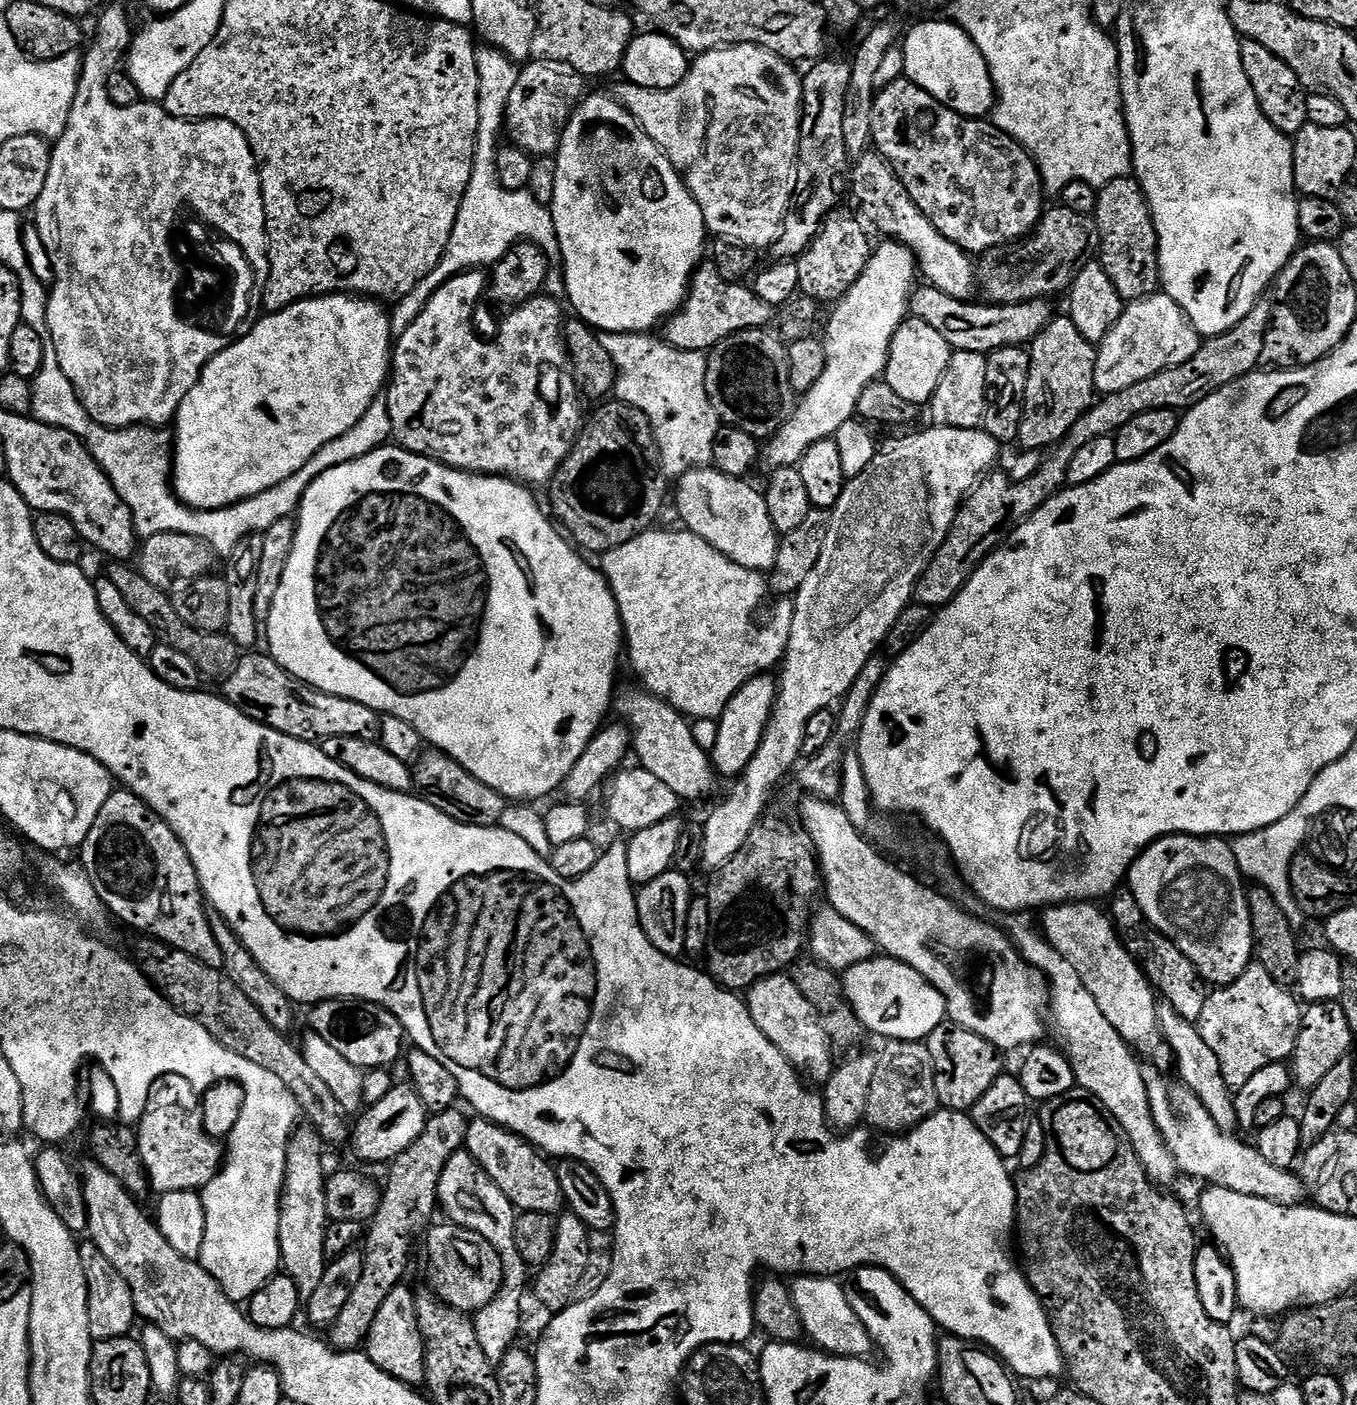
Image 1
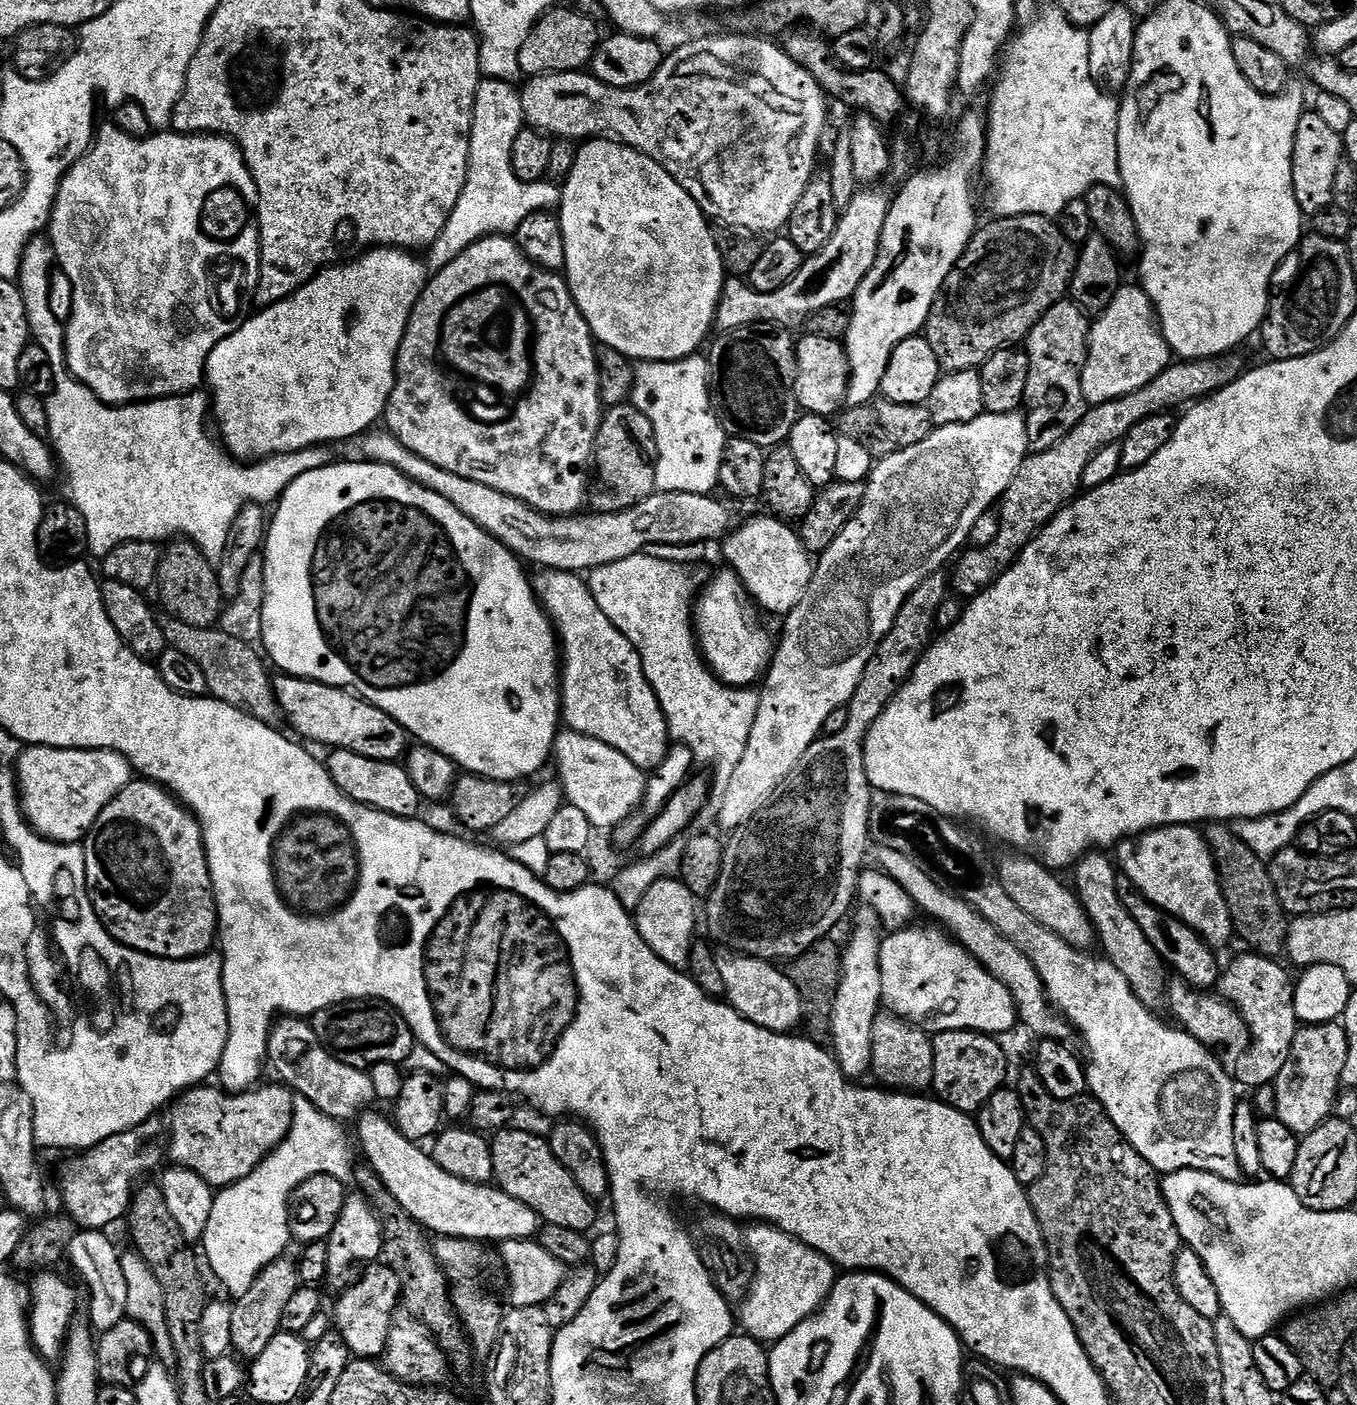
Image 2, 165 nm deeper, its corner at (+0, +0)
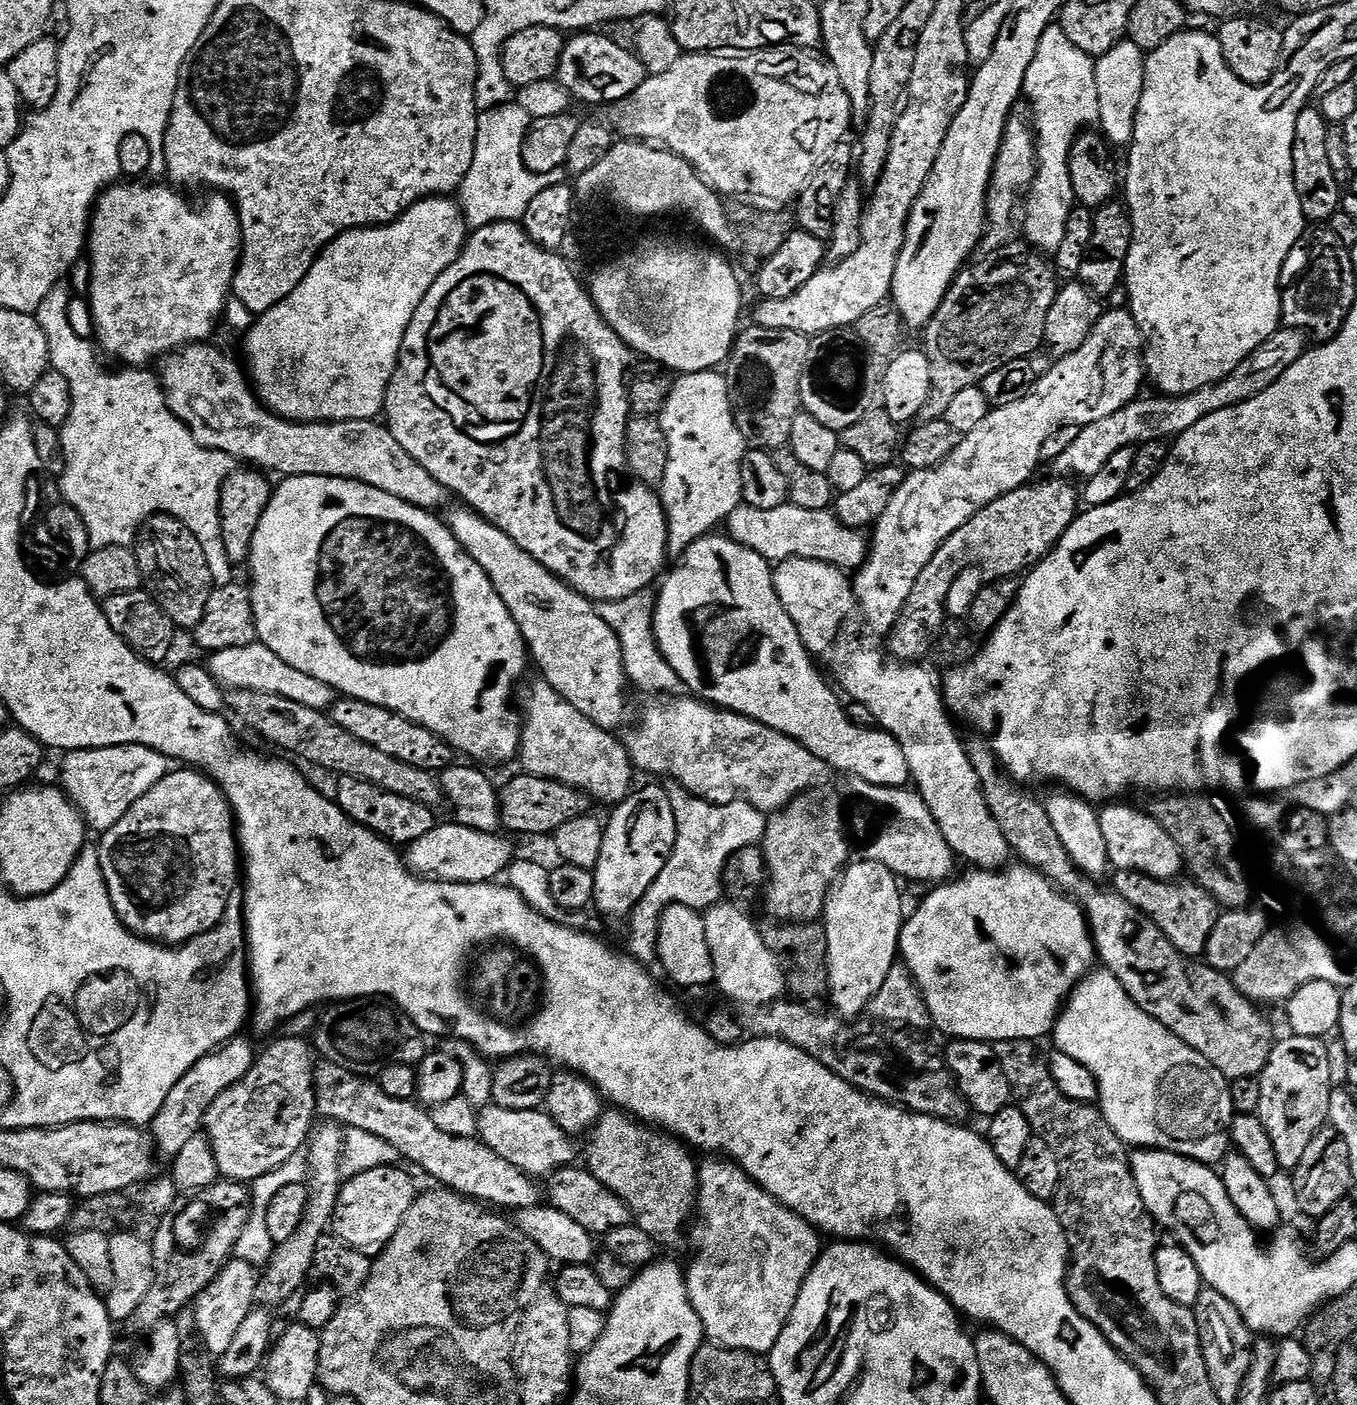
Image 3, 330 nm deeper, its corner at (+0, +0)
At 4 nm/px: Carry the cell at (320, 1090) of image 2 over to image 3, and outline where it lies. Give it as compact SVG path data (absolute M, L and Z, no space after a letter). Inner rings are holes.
M325 1060L319 1061L315 1065L313 1085L316 1089L316 1110L323 1119L348 1128L365 1130L368 1134L382 1138L384 1142L390 1143L390 1146L394 1146L398 1150L401 1159L416 1164L430 1177L442 1183L439 1185L445 1189L456 1192L460 1196L467 1196L477 1202L488 1202L490 1204L487 1205L501 1209L519 1210L541 1203L540 1192L536 1189L537 1181L533 1177L518 1170L518 1166L510 1165L510 1162L506 1162L478 1138L457 1138L452 1134L443 1133L435 1125L431 1113L417 1101L391 1098L388 1094L383 1093L377 1081Z

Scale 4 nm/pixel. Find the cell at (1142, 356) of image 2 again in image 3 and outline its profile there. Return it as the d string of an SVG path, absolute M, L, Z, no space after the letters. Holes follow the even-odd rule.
M1127 307L1124 308L1116 308L1113 310L1113 312L1105 311L1103 315L1101 315L1100 321L1094 326L1094 330L1090 334L1090 338L1086 338L1086 342L1082 342L1082 346L1078 346L1078 350L1074 350L1070 353L1068 356L1062 356L1059 357L1055 361L1056 365L1053 366L1052 369L1049 370L1048 373L1037 375L1036 382L1033 384L1032 389L1030 389L1029 392L1026 393L1025 396L1022 398L1018 398L1018 402L1010 402L1006 406L1002 406L1001 408L993 407L989 412L986 414L986 418L982 418L982 423L979 424L979 426L974 426L974 430L970 430L969 432L963 433L962 439L957 443L956 449L949 454L948 456L944 457L943 460L940 461L939 464L936 465L934 468L917 468L915 470L909 471L907 475L905 475L904 481L898 486L898 490L894 490L892 492L892 497L890 498L890 502L886 506L886 510L882 510L882 516L876 520L876 523L874 527L871 529L870 532L870 547L866 553L866 559L863 564L860 565L858 571L855 573L854 576L854 591L856 593L856 602L859 608L859 611L862 613L864 611L864 616L866 619L868 619L868 624L870 627L873 628L876 632L881 632L881 634L887 634L892 631L892 628L896 625L896 619L898 618L898 614L902 610L902 606L906 606L906 598L910 598L910 590L914 590L914 582L918 578L918 574L922 574L922 570L926 567L926 562L930 562L930 558L934 558L934 554L938 550L938 546L942 546L942 542L946 542L946 538L950 538L950 534L954 534L954 530L958 530L963 526L964 523L970 519L975 512L978 510L982 510L987 504L990 502L994 502L999 496L1004 496L1010 491L1015 490L1015 488L1020 488L1026 484L1029 483L1033 479L1032 471L1035 470L1036 467L1040 466L1042 464L1041 458L1040 458L1040 448L1043 446L1043 444L1046 442L1046 438L1050 438L1051 436L1056 435L1057 432L1061 431L1065 426L1072 426L1068 424L1076 424L1075 426L1083 426L1086 424L1089 424L1090 422L1098 422L1102 418L1107 418L1110 414L1118 414L1118 410L1122 410L1122 406L1126 406L1131 400L1137 399L1141 395L1140 392L1140 376L1141 380L1142 377L1145 375L1144 370L1144 362L1142 359L1142 353L1144 350L1144 337L1140 334L1140 328L1136 324L1135 318L1133 318L1131 311Z

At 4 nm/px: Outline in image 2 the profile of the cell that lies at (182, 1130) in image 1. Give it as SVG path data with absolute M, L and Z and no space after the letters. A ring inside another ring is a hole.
M276 1083L276 1084L272 1084L272 1085L270 1085L270 1086L269 1086L269 1088L260 1088L260 1086L256 1086L256 1087L253 1087L253 1089L252 1089L252 1091L250 1091L250 1092L238 1092L238 1093L235 1093L235 1094L229 1094L229 1093L227 1093L227 1092L225 1092L225 1091L223 1091L223 1090L221 1090L221 1089L220 1089L220 1088L219 1088L219 1087L216 1087L216 1086L213 1086L213 1088L208 1088L208 1087L209 1087L209 1086L197 1086L197 1087L193 1087L193 1088L190 1088L190 1089L187 1089L187 1091L185 1091L185 1092L184 1092L184 1093L183 1093L183 1095L181 1095L181 1096L180 1096L180 1097L179 1097L179 1099L177 1099L177 1100L176 1100L176 1101L175 1101L175 1103L173 1103L173 1104L172 1104L172 1105L171 1105L171 1108L172 1108L172 1107L173 1107L173 1108L172 1108L172 1121L171 1121L171 1120L170 1120L170 1119L169 1119L169 1120L168 1120L168 1121L167 1121L167 1124L166 1124L166 1156L167 1156L167 1159L168 1159L168 1160L169 1160L169 1161L171 1161L171 1163L172 1163L172 1164L173 1164L173 1165L175 1165L175 1167L177 1167L177 1168L185 1168L185 1169L186 1169L186 1170L194 1170L194 1174L198 1174L198 1178L202 1178L202 1179L203 1179L203 1180L205 1180L205 1181L206 1181L206 1183L207 1183L207 1184L208 1184L208 1185L209 1185L209 1186L210 1186L210 1187L211 1187L211 1188L213 1188L213 1189L214 1189L214 1190L219 1190L219 1189L222 1189L222 1188L229 1188L229 1186L230 1186L230 1185L231 1185L231 1184L237 1184L237 1183L238 1183L238 1181L240 1181L240 1180L241 1180L241 1179L242 1179L242 1178L246 1178L246 1177L247 1177L247 1176L249 1176L249 1175L250 1175L250 1173L252 1173L252 1171L253 1171L253 1170L254 1170L254 1169L256 1169L256 1167L258 1167L258 1165L260 1165L260 1164L261 1164L261 1163L262 1163L262 1162L263 1162L263 1161L264 1161L264 1160L265 1160L265 1159L266 1159L266 1157L267 1157L267 1156L268 1156L268 1155L269 1155L269 1153L271 1153L271 1152L272 1152L272 1151L273 1151L273 1149L275 1149L275 1148L276 1148L276 1146L277 1146L277 1141L282 1141L282 1140L284 1140L284 1139L285 1139L285 1137L286 1137L286 1136L287 1136L287 1134L288 1134L288 1131L289 1131L289 1130L290 1130L290 1126L291 1126L291 1125L292 1125L292 1101L293 1101L293 1099L294 1099L294 1096L293 1096L293 1093L292 1093L292 1092L291 1092L291 1091L289 1091L289 1089L288 1089L288 1088L287 1088L287 1087L284 1087L284 1086L281 1086L281 1085L280 1085L280 1084L279 1084L279 1083ZM272 1108L276 1108L276 1137L275 1137L275 1139L276 1139L276 1140L277 1140L277 1141L276 1141L276 1140L275 1140L275 1139L273 1139L273 1140L272 1140L272 1136L271 1136L271 1134L270 1134L270 1133L268 1133L268 1132L264 1132L264 1127L266 1127L266 1126L267 1126L267 1124L268 1124L268 1115L270 1115L270 1114L271 1114L271 1112L272 1112Z

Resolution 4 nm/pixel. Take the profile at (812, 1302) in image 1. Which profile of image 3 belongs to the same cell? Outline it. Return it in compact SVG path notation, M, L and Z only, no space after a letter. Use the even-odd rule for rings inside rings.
M708 1158L705 1164L701 1163L698 1168L698 1191L696 1194L695 1211L700 1212L700 1221L696 1224L696 1233L692 1240L696 1243L697 1256L693 1258L692 1265L687 1265L686 1279L688 1281L688 1297L698 1314L698 1318L704 1327L705 1337L713 1344L719 1344L722 1348L737 1348L743 1352L755 1352L757 1354L771 1353L774 1342L778 1342L778 1334L786 1326L790 1314L794 1310L794 1302L798 1302L798 1294L802 1290L802 1282L810 1274L814 1262L820 1257L822 1251L821 1233L817 1232L812 1225L807 1224L798 1214L794 1214L786 1206L782 1206L773 1196L766 1194L755 1184L739 1166L724 1158Z

